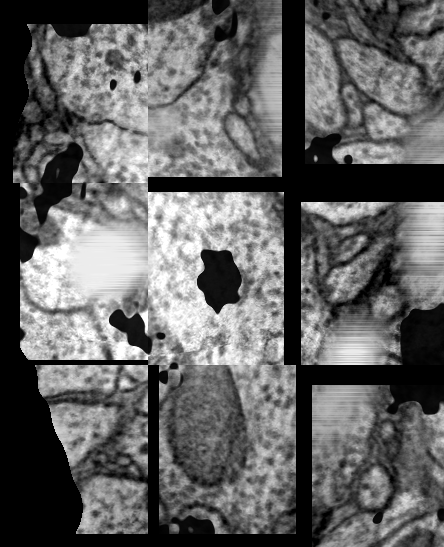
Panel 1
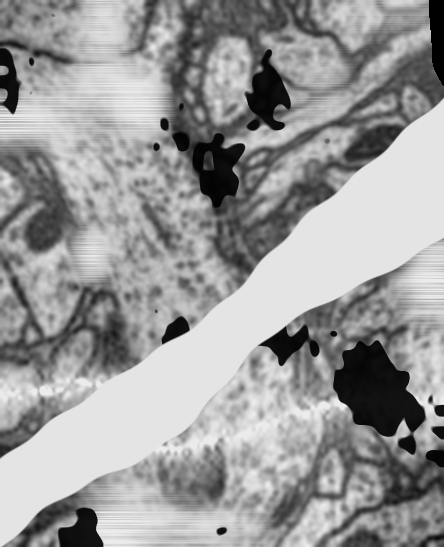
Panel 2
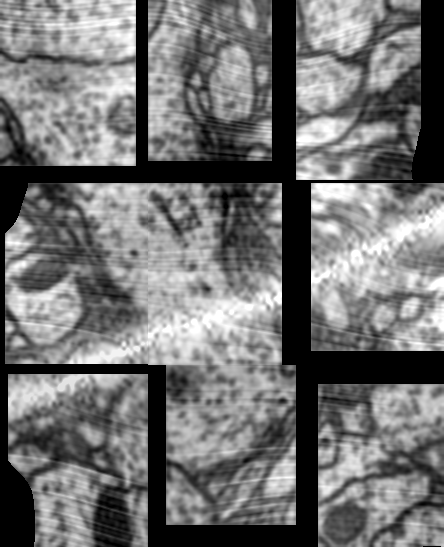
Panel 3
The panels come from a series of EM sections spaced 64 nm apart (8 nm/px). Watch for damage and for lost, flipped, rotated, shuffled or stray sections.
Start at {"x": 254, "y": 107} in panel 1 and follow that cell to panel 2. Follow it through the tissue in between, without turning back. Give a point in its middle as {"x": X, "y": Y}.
{"x": 192, "y": 76}

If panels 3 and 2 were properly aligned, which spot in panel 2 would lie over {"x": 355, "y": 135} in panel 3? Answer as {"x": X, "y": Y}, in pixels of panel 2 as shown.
{"x": 354, "y": 114}

